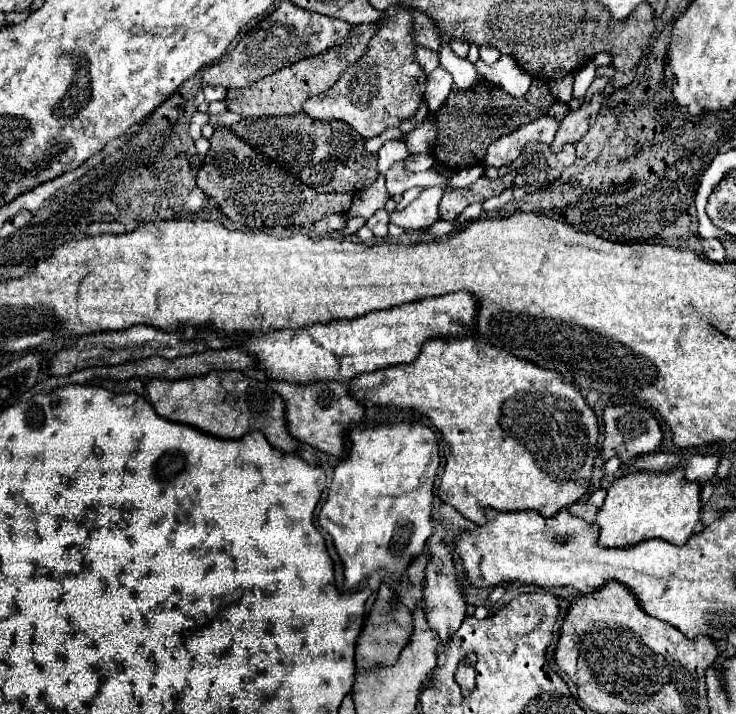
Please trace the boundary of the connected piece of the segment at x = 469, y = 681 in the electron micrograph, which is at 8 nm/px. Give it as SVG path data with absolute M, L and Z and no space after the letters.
M476 655L474 659L462 659L458 669L456 669L456 683L462 689L462 695L470 695L474 687L474 677L476 677Z

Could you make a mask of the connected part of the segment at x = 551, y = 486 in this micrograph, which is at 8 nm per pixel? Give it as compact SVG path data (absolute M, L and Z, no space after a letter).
M476 337L432 339L424 343L414 363L358 375L350 381L350 393L358 401L370 399L378 405L394 403L398 409L412 409L430 419L430 425L438 429L448 443L448 463L440 479L438 495L476 525L486 523L486 509L532 509L542 517L554 517L558 511L584 497L592 487L600 425L582 393L556 375L556 371L512 357Z

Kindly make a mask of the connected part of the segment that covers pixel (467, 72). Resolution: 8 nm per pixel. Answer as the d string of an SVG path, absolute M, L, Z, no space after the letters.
M448 45L440 49L440 66L452 73L455 84L462 90L469 89L477 82L475 67L467 59L454 55Z

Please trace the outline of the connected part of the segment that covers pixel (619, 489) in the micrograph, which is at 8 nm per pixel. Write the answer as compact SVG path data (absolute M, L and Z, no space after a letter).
M684 471L628 473L608 487L604 507L598 511L596 525L600 525L600 545L628 547L654 537L672 545L684 545L694 533L694 525L700 521L700 509L700 483L688 481Z

